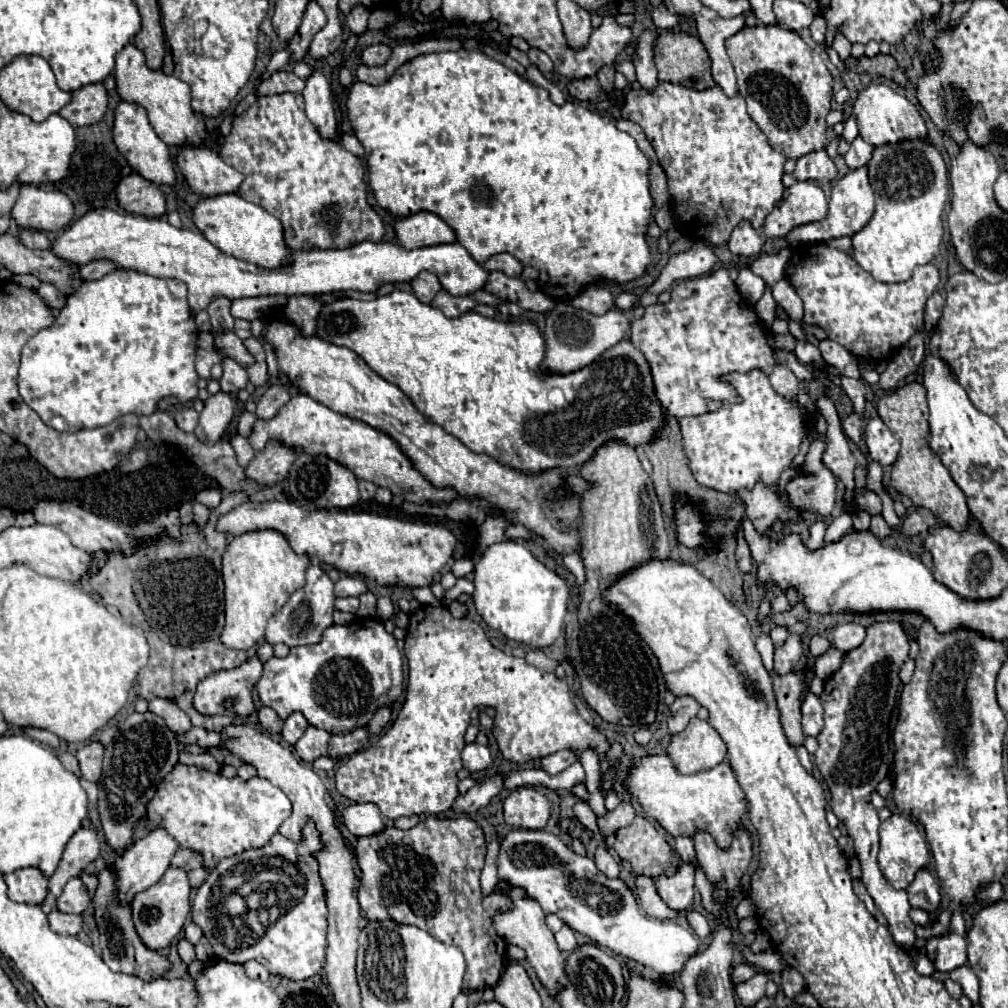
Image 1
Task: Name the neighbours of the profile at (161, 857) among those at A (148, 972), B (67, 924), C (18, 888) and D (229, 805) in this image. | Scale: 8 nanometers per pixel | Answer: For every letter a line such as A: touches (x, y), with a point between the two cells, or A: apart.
A: touches (115, 889)
B: apart
C: apart
D: touches (168, 834)

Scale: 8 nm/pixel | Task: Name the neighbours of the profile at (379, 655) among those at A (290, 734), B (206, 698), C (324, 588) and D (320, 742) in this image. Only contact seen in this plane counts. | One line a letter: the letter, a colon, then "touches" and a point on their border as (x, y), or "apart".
A: touches (301, 713)
B: touches (260, 677)
C: touches (313, 643)
D: touches (320, 728)

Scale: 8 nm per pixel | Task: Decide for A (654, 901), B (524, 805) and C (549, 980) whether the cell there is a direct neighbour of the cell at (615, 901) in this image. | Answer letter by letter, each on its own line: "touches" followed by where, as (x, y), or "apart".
A: touches (653, 917)
B: touches (529, 829)
C: touches (525, 893)

